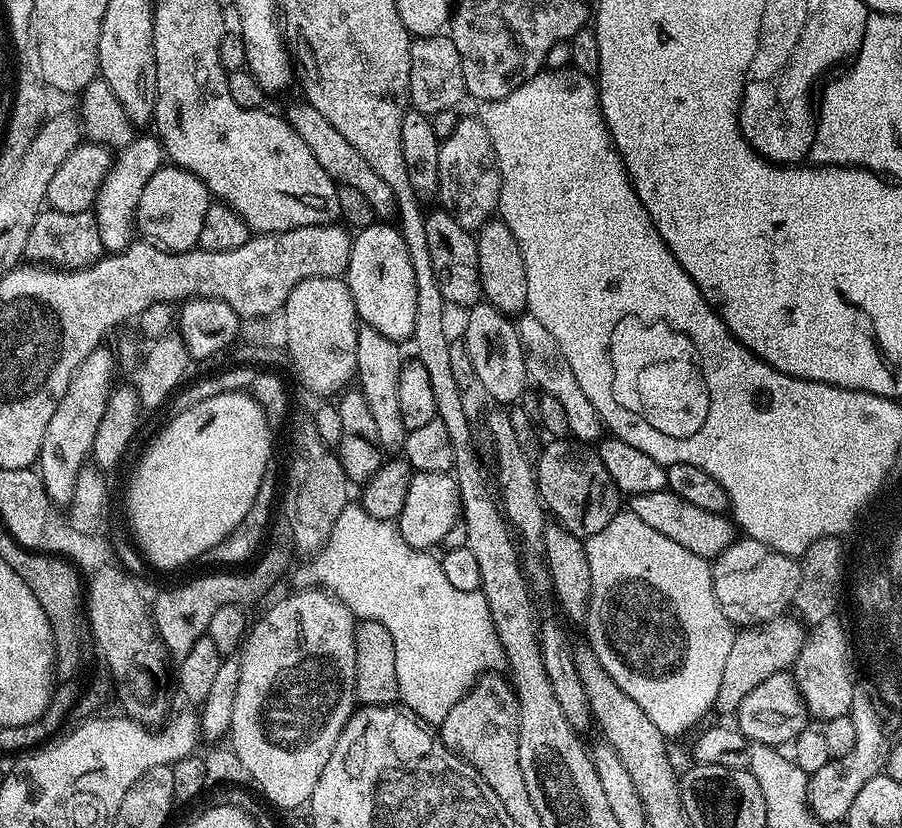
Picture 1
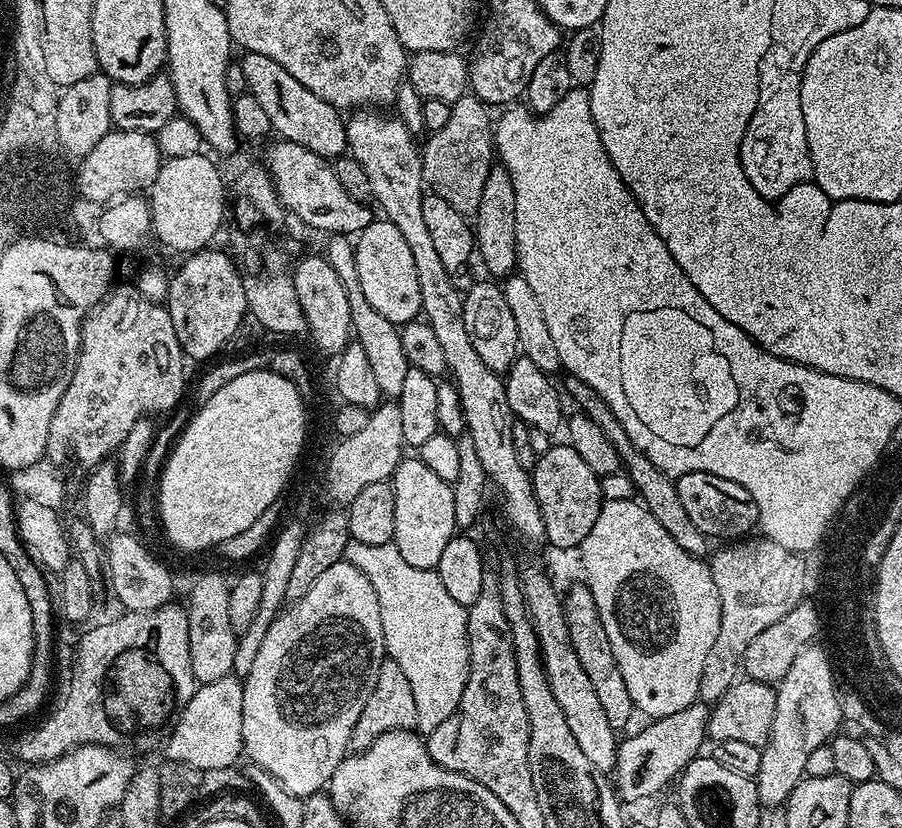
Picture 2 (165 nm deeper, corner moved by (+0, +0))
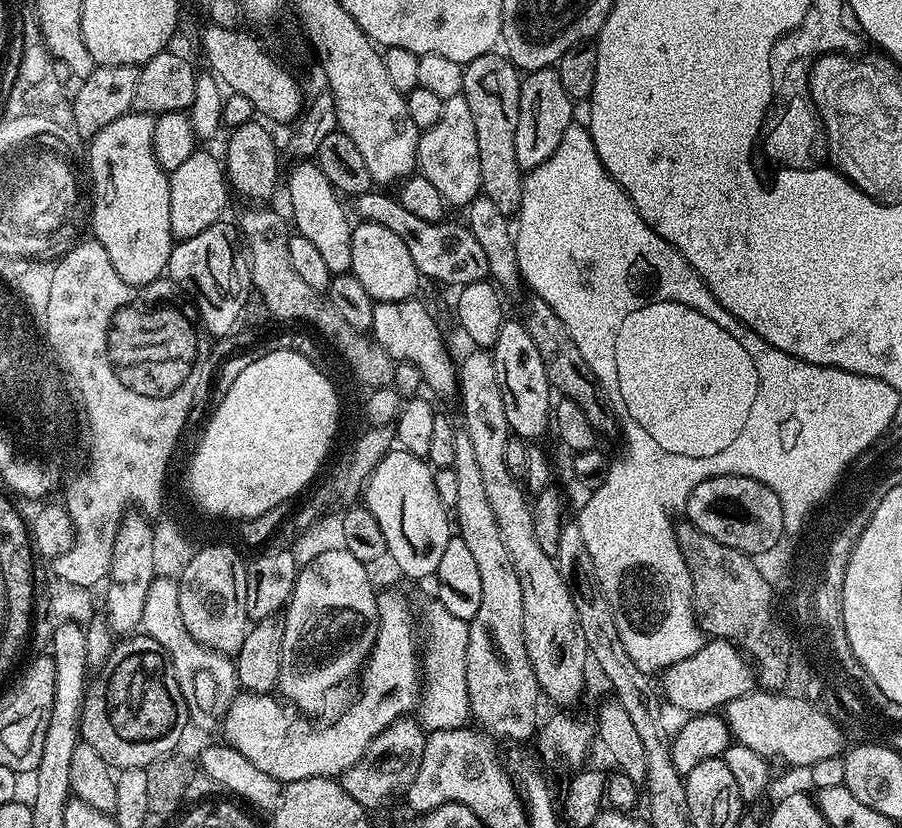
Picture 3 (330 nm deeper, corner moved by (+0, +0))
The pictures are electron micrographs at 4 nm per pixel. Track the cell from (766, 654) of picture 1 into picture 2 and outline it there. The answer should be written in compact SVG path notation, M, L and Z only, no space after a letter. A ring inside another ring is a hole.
M701 702L678 710L678 714L657 716L641 732L619 741L616 746L616 767L614 791L625 805L635 800L644 800L660 792L668 783L675 781L689 762L701 755L700 748L708 733L709 705Z

